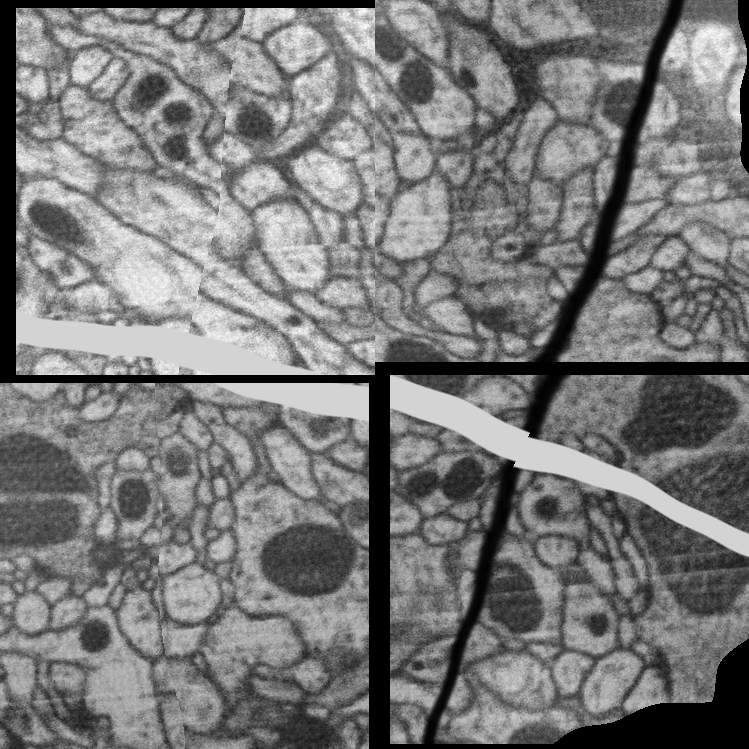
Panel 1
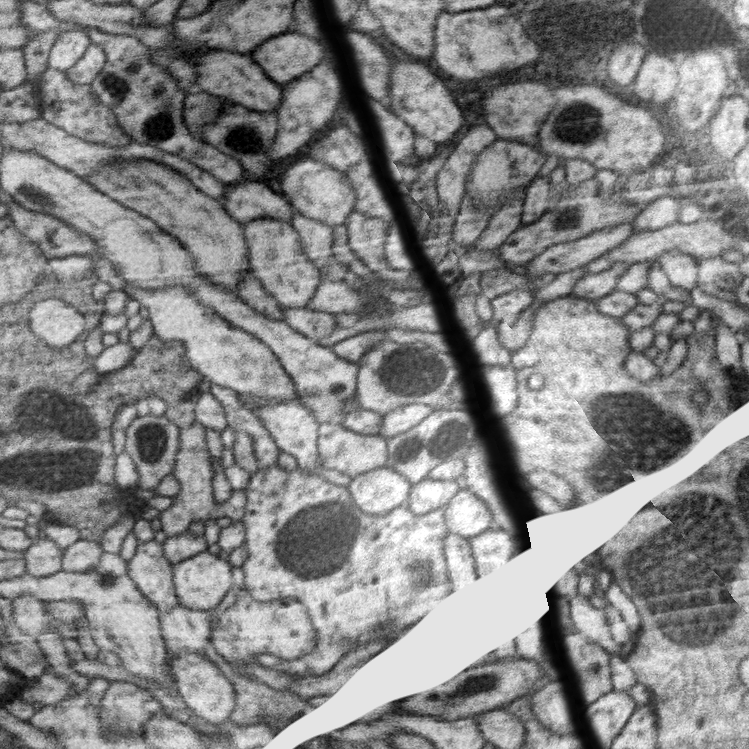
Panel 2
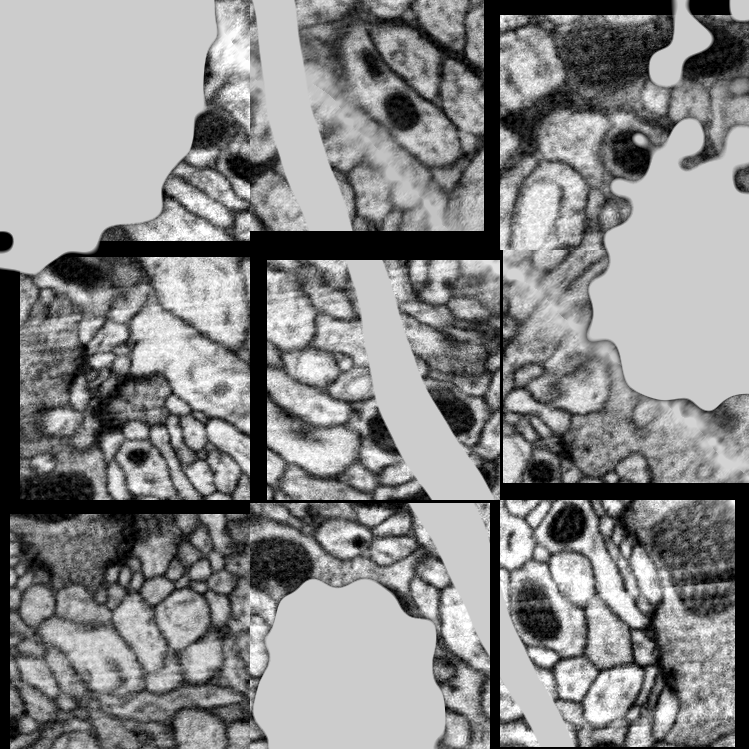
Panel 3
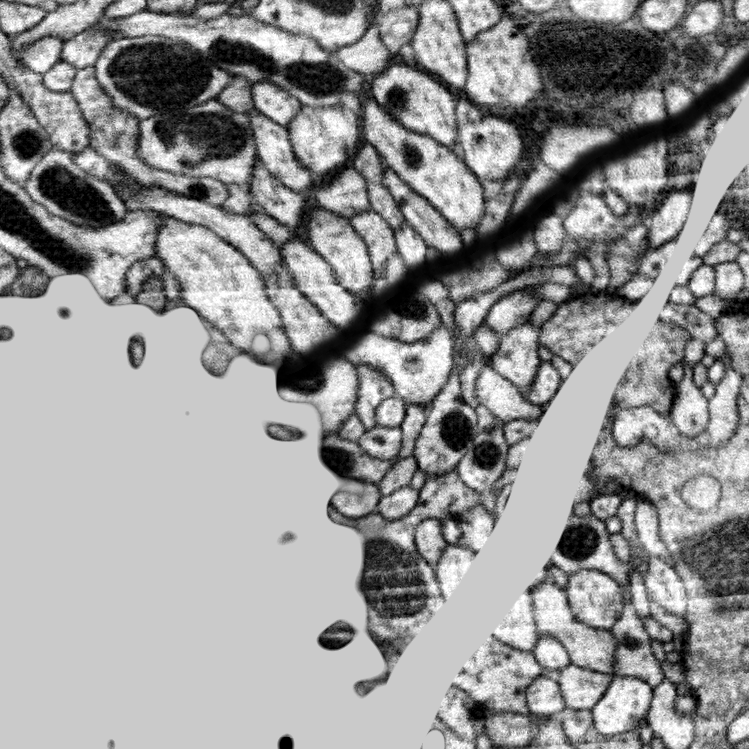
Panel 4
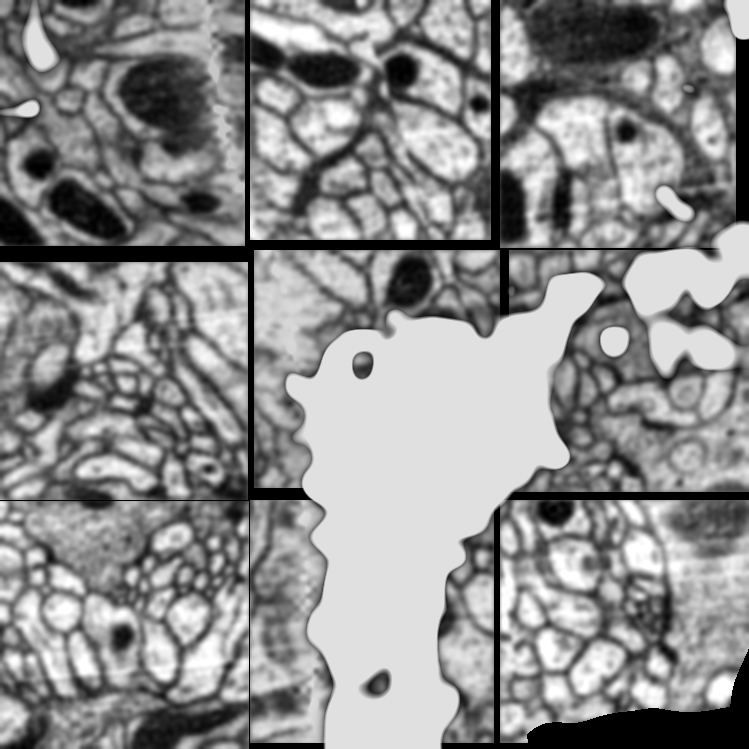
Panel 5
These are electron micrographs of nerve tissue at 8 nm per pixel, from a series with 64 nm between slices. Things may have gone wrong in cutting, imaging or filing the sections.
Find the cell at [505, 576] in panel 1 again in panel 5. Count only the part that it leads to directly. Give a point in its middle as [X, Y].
[581, 614]

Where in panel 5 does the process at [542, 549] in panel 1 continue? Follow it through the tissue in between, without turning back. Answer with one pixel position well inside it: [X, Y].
[576, 561]

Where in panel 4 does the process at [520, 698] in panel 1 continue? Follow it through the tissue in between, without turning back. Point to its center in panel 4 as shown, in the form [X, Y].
[545, 700]

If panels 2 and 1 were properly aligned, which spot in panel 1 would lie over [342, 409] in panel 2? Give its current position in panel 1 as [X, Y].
[334, 439]

